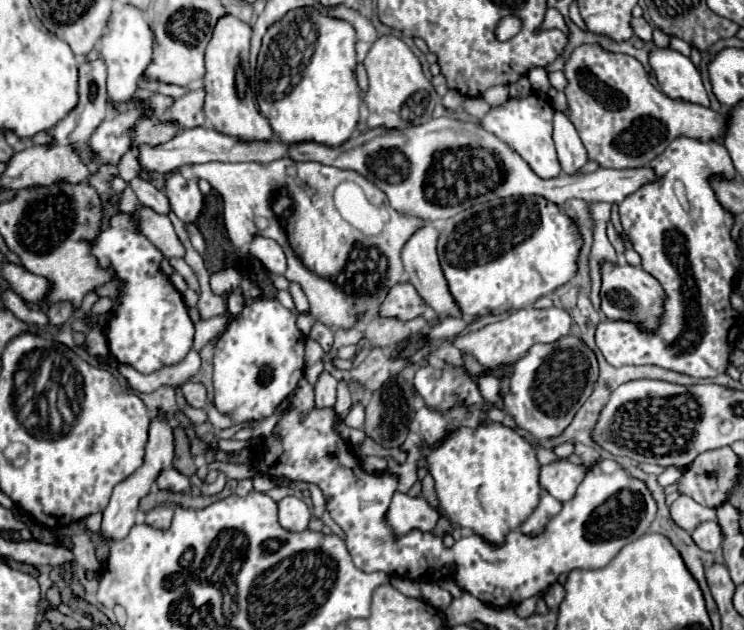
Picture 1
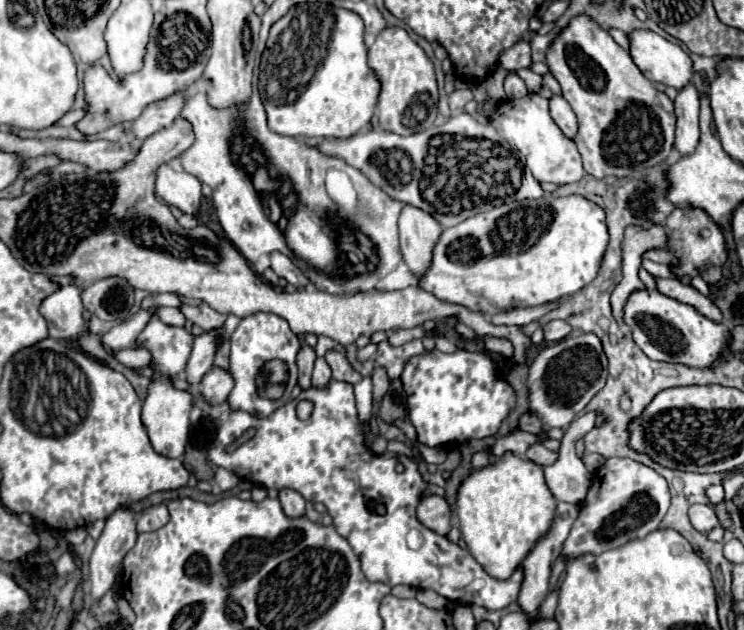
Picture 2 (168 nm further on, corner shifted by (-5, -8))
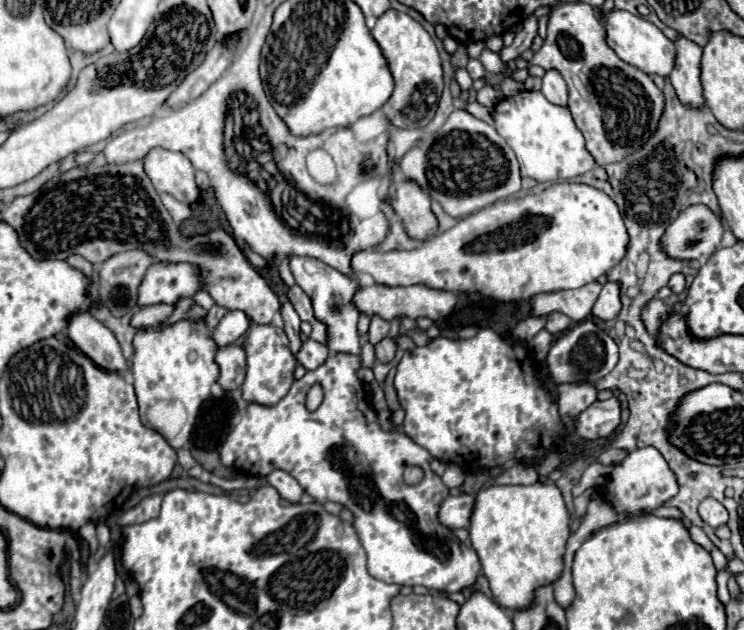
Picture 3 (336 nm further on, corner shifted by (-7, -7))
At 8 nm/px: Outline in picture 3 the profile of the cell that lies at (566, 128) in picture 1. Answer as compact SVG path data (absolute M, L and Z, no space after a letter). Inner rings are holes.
M548 70L542 78L542 94L556 106L568 106L568 88L556 70Z

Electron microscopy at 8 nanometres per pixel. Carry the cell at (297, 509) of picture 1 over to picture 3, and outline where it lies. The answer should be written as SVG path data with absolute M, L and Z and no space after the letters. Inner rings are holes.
M274 470L274 472L270 472L268 482L278 490L278 494L280 494L284 500L288 500L288 502L292 502L292 504L300 502L302 494L304 494L302 486L300 486L288 472Z

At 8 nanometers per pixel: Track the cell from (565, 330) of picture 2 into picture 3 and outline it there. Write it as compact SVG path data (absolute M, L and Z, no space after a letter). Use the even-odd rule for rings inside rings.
M552 312L548 314L548 322L546 322L546 330L550 334L560 334L560 332L566 332L570 328L572 320L560 312Z

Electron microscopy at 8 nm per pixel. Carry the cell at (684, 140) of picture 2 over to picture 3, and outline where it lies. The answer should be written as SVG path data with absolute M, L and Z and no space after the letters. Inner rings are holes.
M680 38L676 42L676 66L670 74L670 82L682 104L690 108L704 106L704 94L700 84L700 56L702 48L692 40Z

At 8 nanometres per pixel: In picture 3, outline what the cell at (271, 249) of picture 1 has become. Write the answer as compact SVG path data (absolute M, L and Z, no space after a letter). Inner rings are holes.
M292 256L290 258L290 270L294 274L296 284L310 296L314 314L328 326L328 348L332 352L348 352L348 354L360 354L360 336L356 330L358 324L358 310L352 304L352 296L360 288L358 282L350 276L344 276L342 272L326 266L320 260L314 258L302 258Z

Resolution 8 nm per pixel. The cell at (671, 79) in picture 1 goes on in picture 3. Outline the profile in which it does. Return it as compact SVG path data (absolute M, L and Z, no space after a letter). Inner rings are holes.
M612 10L612 14L604 22L604 28L606 28L606 42L614 48L614 52L624 62L636 66L638 70L646 72L648 76L652 76L652 74L658 74L662 78L670 76L674 62L676 62L676 46L654 24L650 24L648 20L644 20L640 16L624 12L624 10Z

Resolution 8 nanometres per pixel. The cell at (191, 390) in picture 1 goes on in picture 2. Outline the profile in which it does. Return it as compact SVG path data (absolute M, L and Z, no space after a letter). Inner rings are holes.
M212 367L204 377L202 377L202 395L208 403L218 405L224 403L234 387L234 379L228 369L222 367Z

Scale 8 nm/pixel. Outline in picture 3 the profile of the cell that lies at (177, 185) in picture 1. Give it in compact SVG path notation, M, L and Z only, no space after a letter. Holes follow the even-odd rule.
M154 148L144 158L144 170L158 192L166 192L186 204L192 204L200 198L192 162L184 154Z

